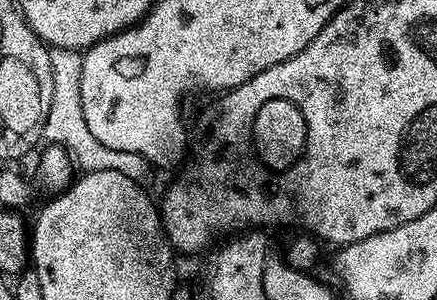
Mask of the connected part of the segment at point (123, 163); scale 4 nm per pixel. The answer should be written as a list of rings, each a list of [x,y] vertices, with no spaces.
[[[52,48],[51,66],[53,67],[53,99],[49,99],[49,115],[41,130],[42,140],[52,145],[61,146],[82,172],[116,170],[127,179],[144,182],[144,178],[151,171],[150,162],[136,153],[113,151],[109,147],[105,147],[105,143],[100,143],[90,133],[89,123],[85,123],[85,111],[81,111],[83,53]]]

